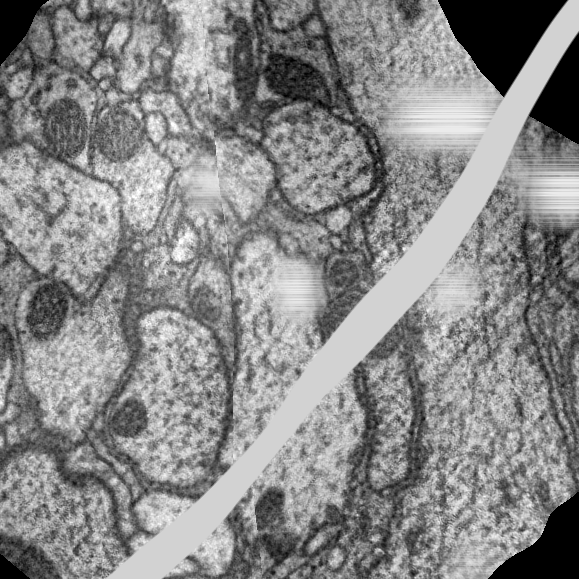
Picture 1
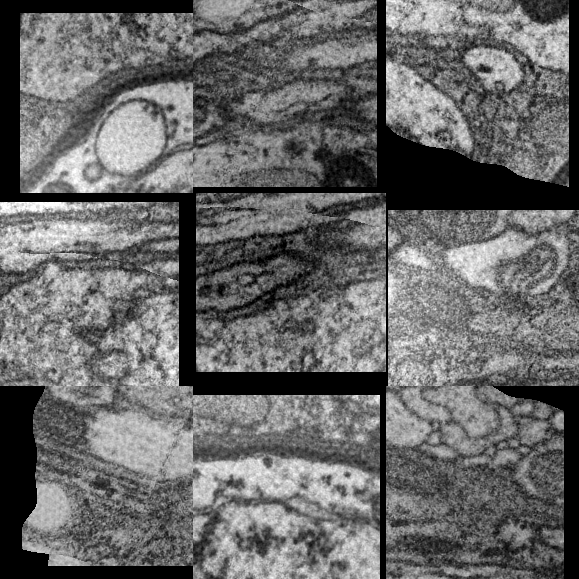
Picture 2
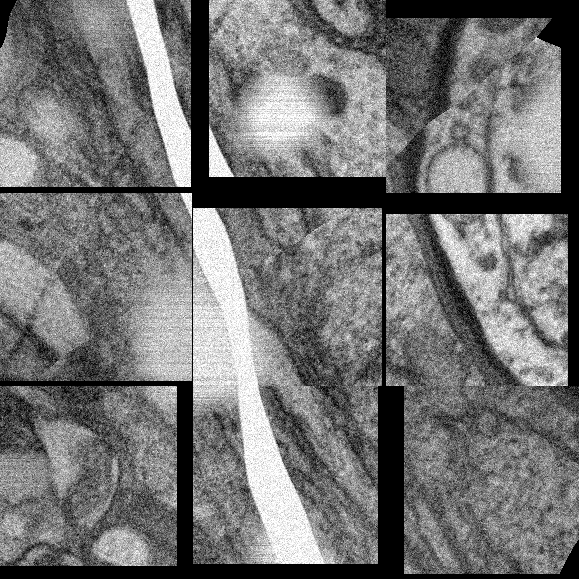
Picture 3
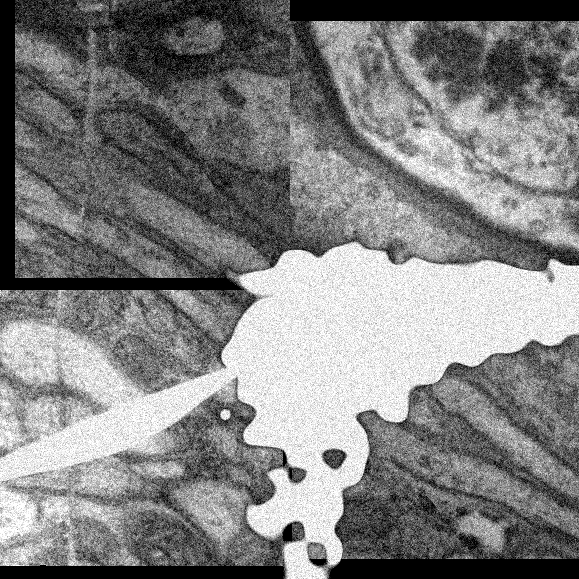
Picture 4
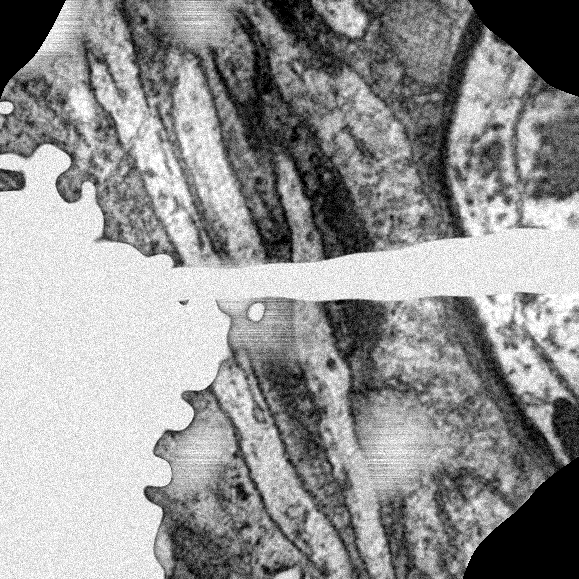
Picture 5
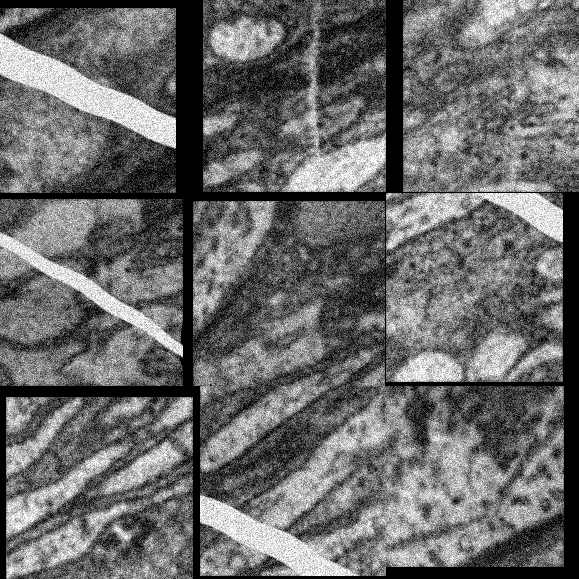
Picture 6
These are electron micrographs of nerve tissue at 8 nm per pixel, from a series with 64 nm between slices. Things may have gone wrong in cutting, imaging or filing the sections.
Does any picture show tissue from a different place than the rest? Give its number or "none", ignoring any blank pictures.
1

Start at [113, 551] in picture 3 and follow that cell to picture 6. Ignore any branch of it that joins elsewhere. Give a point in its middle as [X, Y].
[431, 370]

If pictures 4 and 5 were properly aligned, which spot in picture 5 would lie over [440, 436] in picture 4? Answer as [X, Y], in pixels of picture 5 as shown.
[313, 494]

